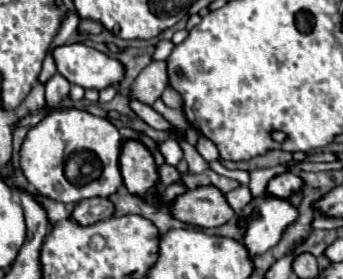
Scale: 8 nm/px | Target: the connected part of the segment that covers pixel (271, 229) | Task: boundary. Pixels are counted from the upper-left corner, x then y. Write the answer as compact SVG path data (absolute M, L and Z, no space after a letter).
M257 195L257 197L253 197L243 207L243 211L233 217L235 225L245 231L241 243L247 247L247 253L249 253L251 259L257 257L257 255L263 255L271 247L275 247L281 241L281 237L287 231L287 227L293 225L297 219L299 219L299 209L291 201L279 199L279 197L273 197L273 195Z

